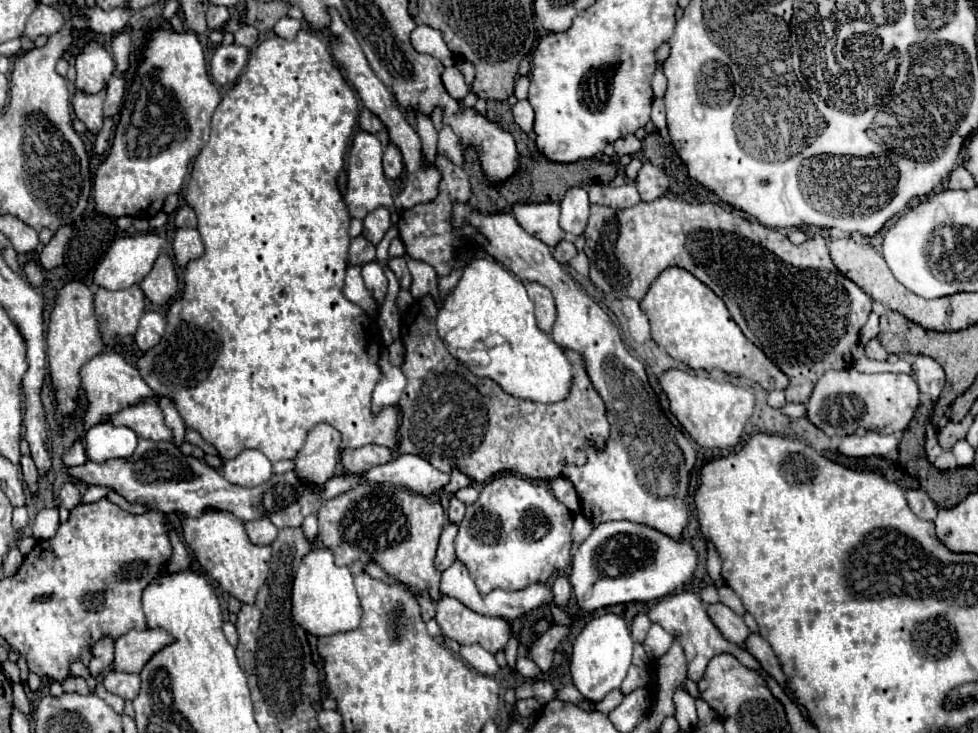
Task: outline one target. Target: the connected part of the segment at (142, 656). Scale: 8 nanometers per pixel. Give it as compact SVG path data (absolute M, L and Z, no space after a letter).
M131 630L115 640L115 658L113 668L117 672L141 672L145 666L145 660L157 652L157 648L163 648L169 644L173 636L169 636L165 630Z

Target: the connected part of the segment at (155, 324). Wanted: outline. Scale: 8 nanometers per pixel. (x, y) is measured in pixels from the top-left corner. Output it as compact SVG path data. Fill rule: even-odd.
M145 312L143 318L139 320L135 344L139 346L139 350L147 352L159 344L163 330L165 330L165 316L159 312Z

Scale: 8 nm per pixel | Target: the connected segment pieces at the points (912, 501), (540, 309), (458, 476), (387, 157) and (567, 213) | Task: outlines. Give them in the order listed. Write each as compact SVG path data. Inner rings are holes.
M907 490L907 504L923 520L935 520L937 516L937 508L933 500L923 490Z
M525 282L525 288L527 288L529 298L535 304L535 318L537 318L539 328L543 332L551 334L551 328L553 328L553 322L555 322L555 316L557 316L551 290L541 286L541 284L537 284L537 282Z
M453 468L449 476L451 476L449 484L443 488L447 494L455 494L459 488L465 488L465 486L469 486L469 478L467 478L463 472L459 472L457 468Z
M389 144L383 154L383 170L387 178L397 178L403 172L403 158L395 144Z
M569 188L565 198L561 200L561 228L567 234L579 236L585 230L587 218L589 218L589 196L585 188Z

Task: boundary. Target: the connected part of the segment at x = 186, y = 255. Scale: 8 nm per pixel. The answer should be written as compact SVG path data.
M179 228L173 240L175 260L181 268L187 266L187 262L199 258L203 254L203 240L197 232L197 228Z

